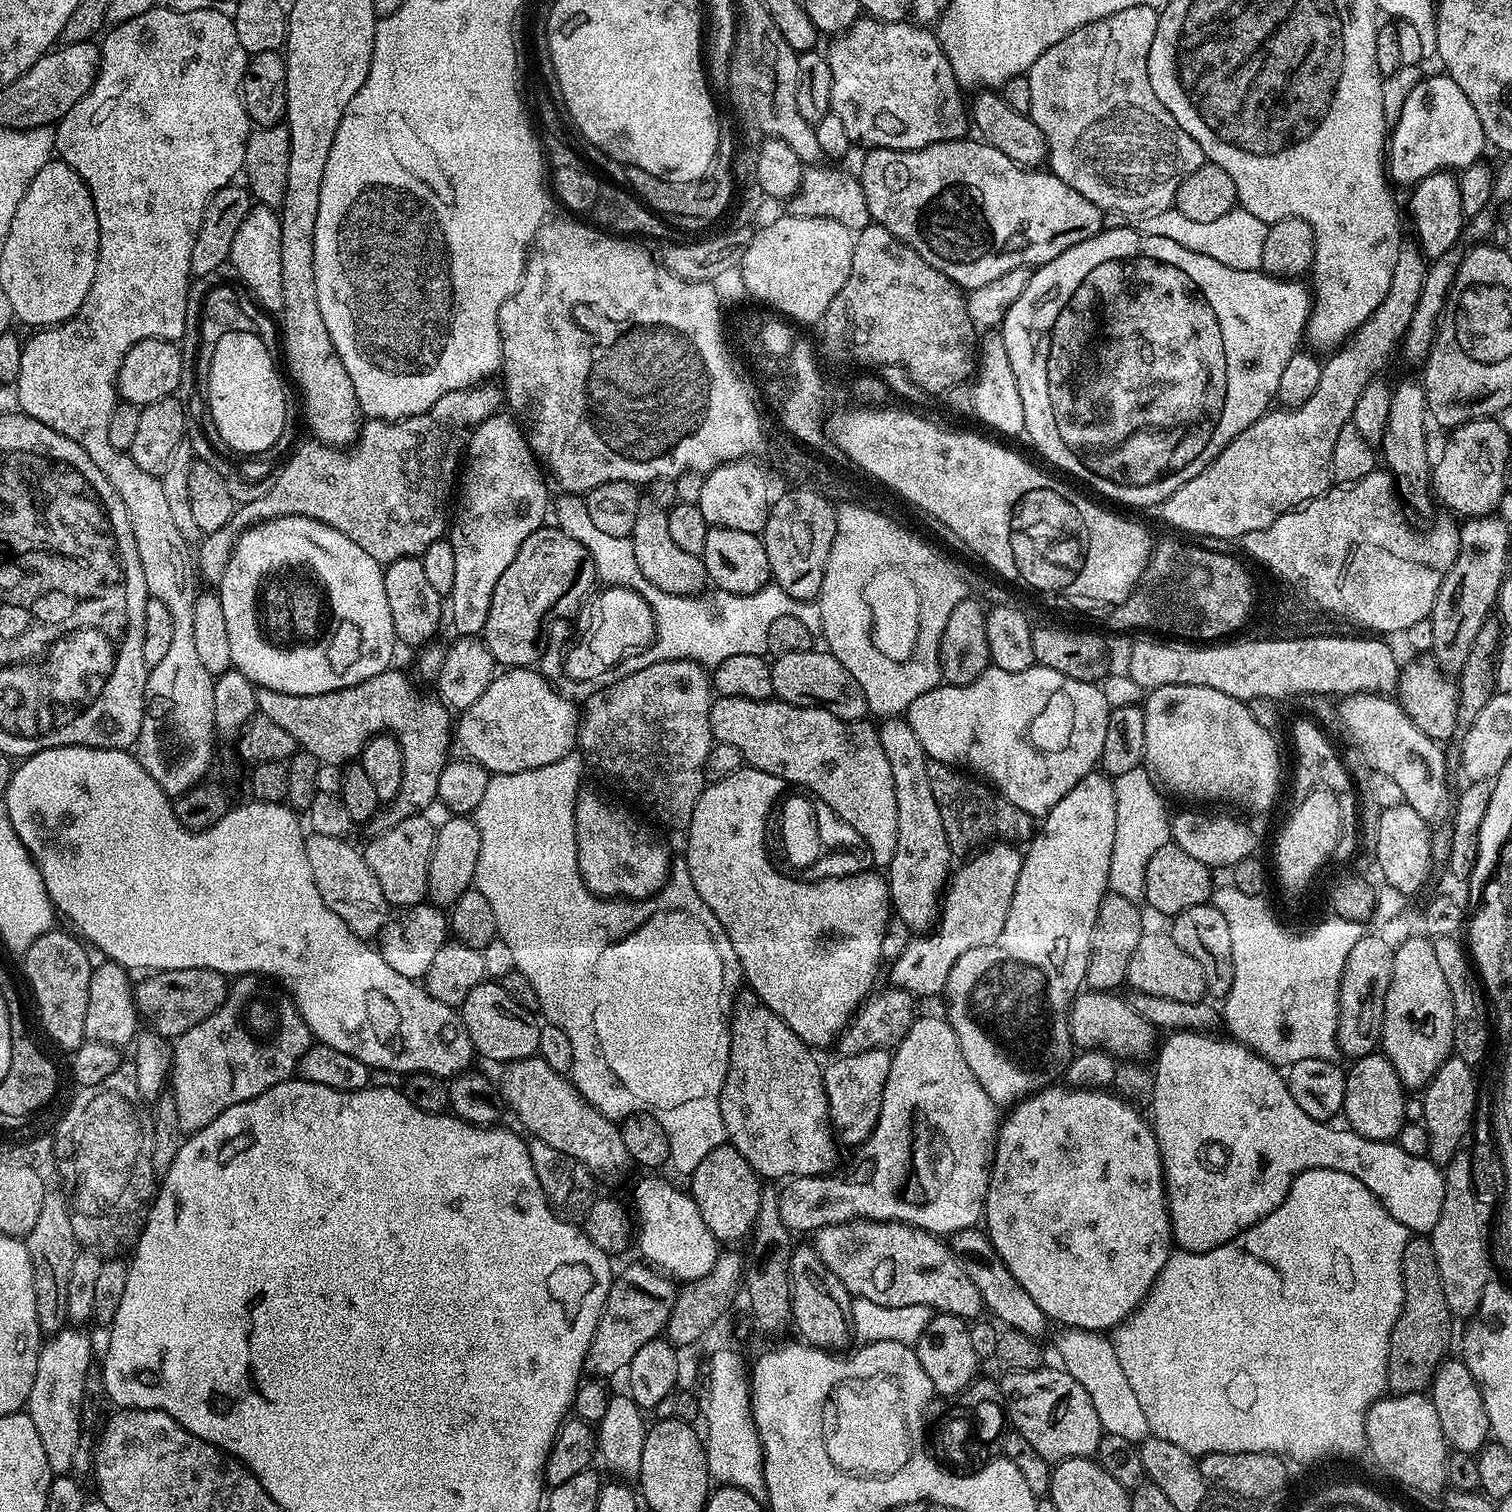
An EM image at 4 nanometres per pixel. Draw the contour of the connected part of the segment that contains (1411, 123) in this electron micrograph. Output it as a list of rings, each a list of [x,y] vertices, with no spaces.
[[[1447,74],[1440,76],[1428,76],[1420,80],[1404,96],[1400,104],[1400,117],[1396,124],[1391,125],[1390,139],[1386,144],[1386,172],[1393,185],[1408,184],[1414,186],[1422,178],[1426,178],[1435,172],[1447,172],[1449,170],[1463,170],[1471,164],[1477,163],[1486,149],[1482,122],[1478,122],[1478,113],[1475,112],[1470,98],[1462,94],[1458,82],[1454,82]]]

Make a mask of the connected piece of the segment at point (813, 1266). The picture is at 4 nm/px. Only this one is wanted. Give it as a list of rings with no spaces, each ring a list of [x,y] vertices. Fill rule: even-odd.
[[[812,1246],[793,1247],[788,1272],[792,1303],[791,1323],[800,1327],[800,1332],[804,1335],[801,1337],[816,1348],[847,1349],[853,1343],[851,1340],[854,1340],[848,1309],[850,1296],[846,1286],[838,1282],[838,1274],[834,1274],[834,1270],[830,1270],[830,1266],[822,1262],[822,1258]]]

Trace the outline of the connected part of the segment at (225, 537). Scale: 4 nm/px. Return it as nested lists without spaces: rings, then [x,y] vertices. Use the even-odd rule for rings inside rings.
[[[481,382],[475,384],[473,388],[463,388],[462,390],[454,390],[450,394],[442,394],[442,398],[438,398],[438,402],[434,402],[434,406],[430,406],[430,410],[426,410],[422,414],[414,414],[407,416],[404,420],[374,420],[369,419],[367,423],[360,429],[360,439],[351,445],[347,450],[344,448],[333,448],[330,444],[321,444],[315,438],[308,438],[308,441],[289,458],[284,464],[284,469],[280,472],[280,477],[272,480],[270,490],[266,490],[266,494],[262,494],[262,498],[258,498],[254,502],[246,502],[239,505],[236,512],[230,518],[230,522],[226,522],[226,526],[222,526],[222,530],[214,530],[207,533],[201,539],[198,545],[198,551],[194,556],[194,564],[198,569],[198,576],[201,581],[204,580],[205,585],[219,585],[222,574],[226,574],[226,566],[232,557],[232,551],[236,545],[236,539],[243,532],[252,527],[254,524],[260,524],[264,520],[273,520],[274,518],[282,518],[283,516],[305,516],[306,518],[314,518],[318,522],[322,522],[326,526],[330,526],[334,530],[338,530],[342,534],[346,534],[346,538],[350,538],[358,546],[362,546],[362,550],[366,550],[366,554],[370,554],[370,558],[374,558],[382,566],[387,566],[398,558],[406,558],[407,556],[415,556],[417,558],[423,556],[424,552],[429,548],[435,540],[441,539],[449,531],[450,528],[450,512],[448,516],[448,507],[453,507],[454,496],[452,500],[452,491],[458,488],[458,473],[462,468],[462,461],[465,459],[468,443],[474,434],[474,430],[482,423],[483,420],[497,415],[501,411],[502,405],[505,403],[506,397],[499,387],[496,388],[492,382]]]

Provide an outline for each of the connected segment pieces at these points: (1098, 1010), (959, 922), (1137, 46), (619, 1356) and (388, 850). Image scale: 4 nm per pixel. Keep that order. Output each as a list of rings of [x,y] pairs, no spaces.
[[[1081,990],[1076,993],[1068,1010],[1068,1029],[1072,1031],[1072,1043],[1085,1048],[1102,1048],[1105,1052],[1117,1058],[1127,1058],[1132,1062],[1140,1062],[1145,1058],[1151,1057],[1158,1048],[1158,1032],[1153,1028],[1150,1021],[1142,1018],[1142,1014],[1138,1014],[1133,1010],[1131,1003],[1127,999],[1122,1000],[1112,992],[1093,992],[1091,990]]]
[[[1006,842],[989,843],[969,855],[965,859],[969,860],[951,873],[942,893],[942,903],[934,927],[927,934],[917,935],[906,946],[906,950],[902,950],[900,957],[891,961],[891,983],[897,989],[910,992],[916,998],[939,997],[954,962],[958,962],[966,950],[986,946],[998,936],[1014,898],[1014,886],[1018,886],[1022,852],[1016,848],[1019,847]]]
[[[1134,6],[1130,10],[1118,10],[1106,18],[1083,24],[1078,30],[1066,34],[1062,42],[1054,42],[1054,46],[1050,46],[1050,50],[1046,50],[1046,54],[1042,54],[1042,58],[1038,58],[1038,62],[1034,62],[1034,66],[1026,74],[1030,82],[1030,110],[1027,115],[1031,116],[1038,130],[1042,130],[1048,143],[1047,167],[1058,178],[1062,178],[1066,186],[1074,186],[1074,190],[1078,190],[1082,198],[1090,198],[1094,206],[1098,206],[1104,212],[1120,212],[1129,218],[1165,212],[1166,209],[1173,207],[1178,194],[1178,186],[1182,186],[1186,177],[1194,174],[1194,170],[1198,170],[1206,162],[1202,146],[1198,146],[1198,142],[1194,142],[1194,138],[1190,138],[1190,134],[1186,134],[1186,130],[1182,130],[1178,122],[1174,122],[1174,114],[1170,114],[1170,110],[1166,110],[1166,106],[1158,102],[1158,94],[1154,94],[1154,86],[1150,86],[1148,59],[1159,21],[1160,12],[1150,6]]]
[[[639,1263],[632,1264],[621,1272],[619,1269],[610,1286],[608,1301],[594,1330],[586,1361],[587,1371],[593,1377],[609,1378],[615,1372],[623,1373],[634,1354],[638,1354],[638,1350],[642,1350],[646,1342],[657,1339],[665,1331],[671,1308],[675,1304],[677,1285],[663,1272],[647,1263]]]
[[[427,815],[402,818],[398,826],[390,826],[390,830],[375,833],[362,851],[370,870],[374,870],[374,878],[378,878],[378,886],[382,886],[382,894],[386,894],[389,905],[410,910],[416,904],[425,903],[428,894],[428,871],[430,858],[436,841],[437,825],[428,821]]]

